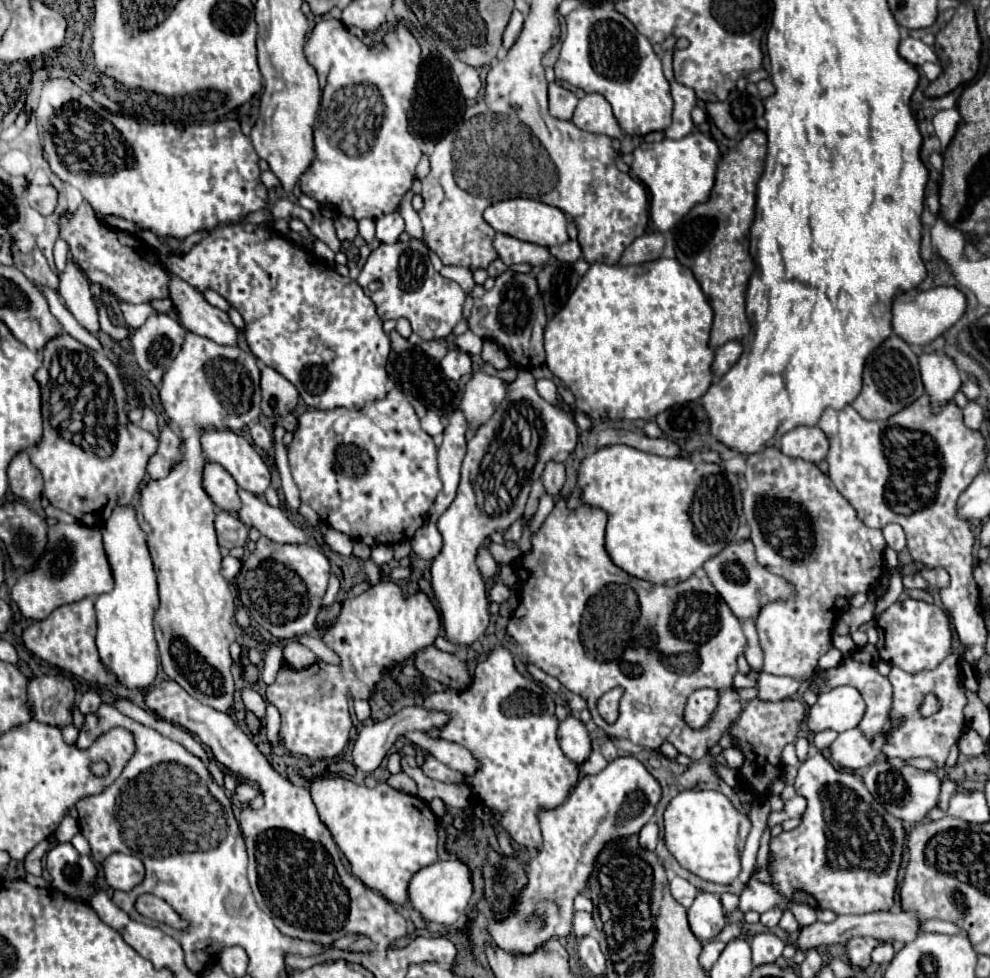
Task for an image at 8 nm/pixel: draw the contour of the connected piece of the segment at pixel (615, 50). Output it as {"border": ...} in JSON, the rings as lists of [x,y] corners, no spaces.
{"border":[[[595,6],[595,8],[577,8],[565,16],[567,32],[561,46],[559,60],[555,62],[557,80],[565,80],[575,88],[585,92],[597,92],[607,98],[615,110],[615,118],[629,136],[645,136],[649,132],[665,130],[673,114],[673,98],[669,92],[669,82],[663,76],[661,58],[653,52],[651,42],[637,32],[637,28],[613,6]]]}

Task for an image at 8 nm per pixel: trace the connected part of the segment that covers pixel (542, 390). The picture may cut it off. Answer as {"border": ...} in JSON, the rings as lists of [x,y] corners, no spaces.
{"border":[[[541,378],[537,380],[537,392],[551,404],[557,404],[557,386],[551,379]]]}

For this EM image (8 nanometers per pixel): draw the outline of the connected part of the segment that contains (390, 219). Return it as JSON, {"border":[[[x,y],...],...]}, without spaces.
{"border":[[[399,212],[385,214],[377,220],[377,240],[379,242],[393,244],[393,242],[397,242],[397,238],[403,230],[405,230],[405,222],[403,222]]]}

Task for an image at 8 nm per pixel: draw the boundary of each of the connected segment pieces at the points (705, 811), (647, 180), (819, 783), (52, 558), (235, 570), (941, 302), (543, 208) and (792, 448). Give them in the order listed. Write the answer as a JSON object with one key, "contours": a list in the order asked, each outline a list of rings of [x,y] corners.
{"contours":[[[[681,790],[665,808],[665,844],[677,862],[703,880],[731,884],[739,870],[743,840],[751,822],[721,792],[715,790]]],[[[698,129],[681,140],[663,138],[661,142],[643,142],[635,148],[631,170],[635,178],[639,178],[649,190],[649,212],[657,232],[667,234],[695,204],[709,200],[709,194],[713,190],[715,164],[719,158],[720,151],[716,141]]],[[[811,752],[807,756],[805,762],[801,762],[799,766],[799,772],[797,772],[797,778],[795,778],[795,790],[797,794],[805,796],[807,800],[807,810],[801,818],[801,824],[791,830],[791,832],[781,832],[777,838],[771,838],[771,862],[769,862],[769,870],[773,874],[773,886],[785,894],[787,898],[795,900],[795,902],[803,902],[803,904],[809,904],[813,908],[829,908],[833,910],[835,914],[867,914],[867,912],[877,912],[877,910],[889,910],[889,906],[893,904],[893,892],[895,892],[895,884],[897,884],[897,870],[899,870],[899,862],[901,862],[901,854],[903,854],[903,844],[905,844],[905,828],[903,828],[903,822],[893,818],[871,794],[869,790],[865,788],[863,780],[855,774],[839,774],[833,764],[819,752]]],[[[55,522],[47,530],[47,546],[35,568],[21,574],[11,590],[13,602],[33,620],[45,620],[57,606],[79,602],[87,596],[99,596],[113,590],[113,570],[109,566],[101,530],[81,524]]],[[[225,556],[223,558],[223,568],[221,568],[221,574],[225,576],[225,580],[233,580],[241,570],[241,562],[233,556]]],[[[937,286],[927,292],[899,294],[893,300],[893,332],[911,346],[927,346],[951,328],[967,310],[967,298],[955,286]]],[[[511,198],[511,200],[503,200],[497,202],[493,206],[489,206],[485,210],[485,222],[501,234],[513,236],[517,240],[525,240],[525,242],[533,242],[539,246],[557,246],[569,240],[567,234],[567,222],[565,222],[565,214],[549,204],[543,204],[539,200],[531,200],[531,198]]],[[[797,426],[781,438],[781,452],[819,464],[829,452],[829,440],[819,426]]]]}

